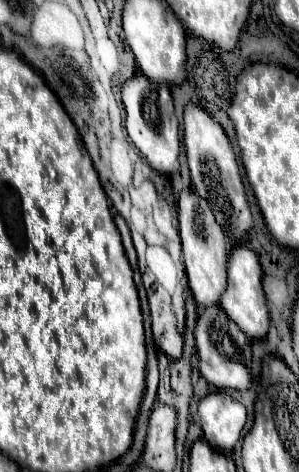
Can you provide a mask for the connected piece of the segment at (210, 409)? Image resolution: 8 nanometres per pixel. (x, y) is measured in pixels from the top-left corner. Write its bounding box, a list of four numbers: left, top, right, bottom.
[198,391,246,451]

